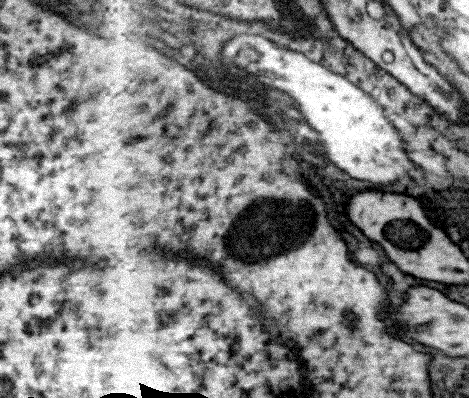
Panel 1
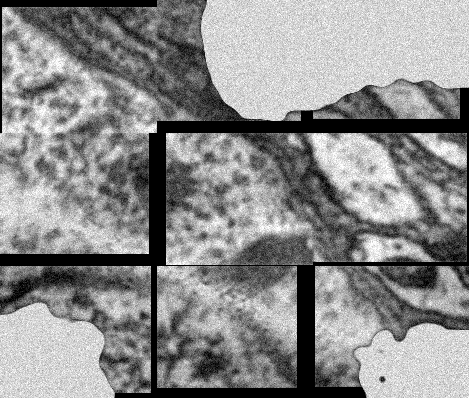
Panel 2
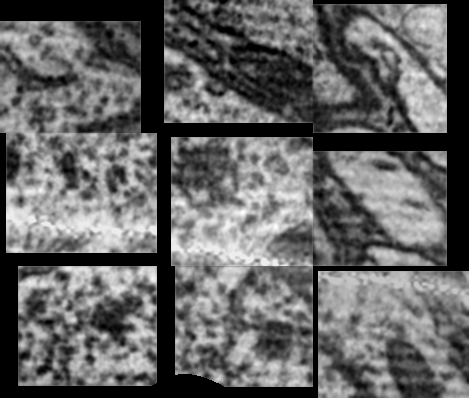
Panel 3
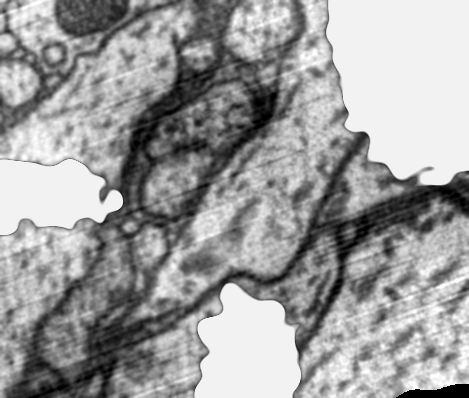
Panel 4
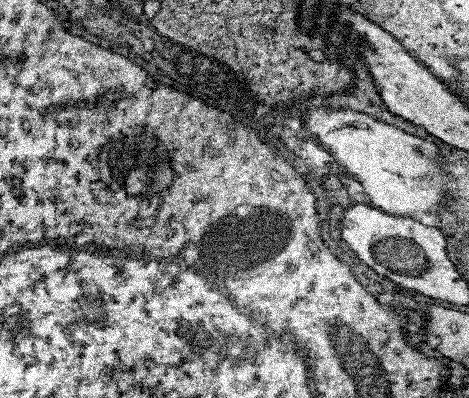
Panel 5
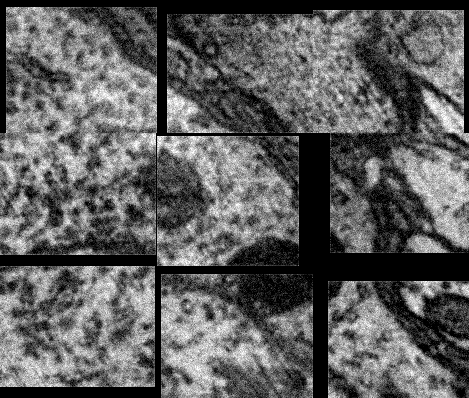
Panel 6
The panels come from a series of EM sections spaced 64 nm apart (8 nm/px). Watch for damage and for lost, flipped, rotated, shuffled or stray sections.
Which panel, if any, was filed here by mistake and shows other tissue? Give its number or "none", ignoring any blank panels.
4

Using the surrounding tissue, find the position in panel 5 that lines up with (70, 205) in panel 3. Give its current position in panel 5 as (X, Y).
(16, 219)

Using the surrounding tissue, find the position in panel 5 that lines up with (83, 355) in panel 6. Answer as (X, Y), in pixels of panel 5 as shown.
(57, 347)

